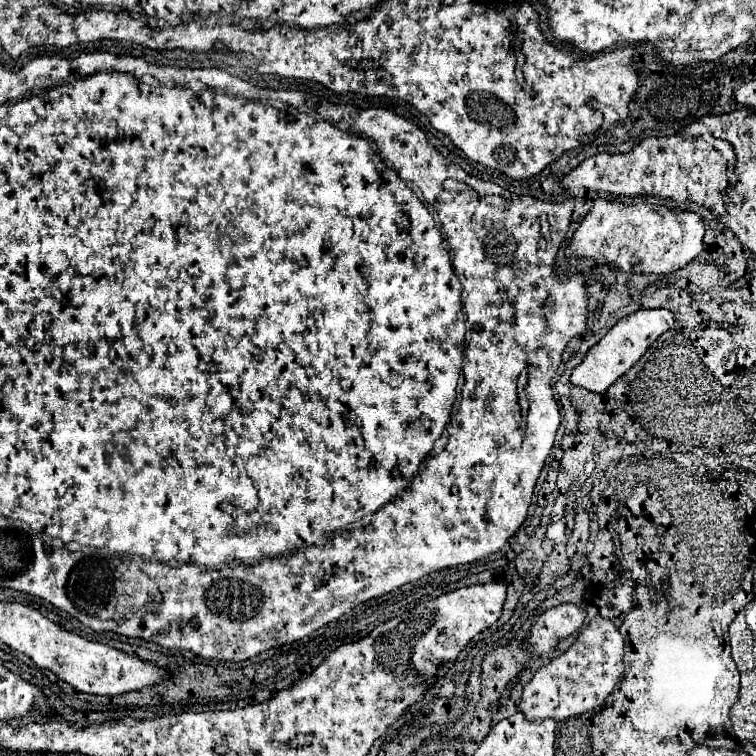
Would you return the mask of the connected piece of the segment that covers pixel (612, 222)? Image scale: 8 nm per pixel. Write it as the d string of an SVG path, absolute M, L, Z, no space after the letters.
M598 198L580 222L566 248L566 260L586 258L620 272L670 274L684 268L702 252L704 222L698 214L676 212L666 206L636 202L632 206Z

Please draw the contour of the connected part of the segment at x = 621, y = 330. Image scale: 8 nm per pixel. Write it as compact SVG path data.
M658 308L658 310L638 310L626 318L622 318L614 328L608 330L608 334L594 344L586 358L572 370L570 382L574 386L586 388L590 392L606 392L616 378L620 378L622 374L626 374L640 358L642 354L656 342L656 338L660 334L664 334L666 330L674 328L674 314L670 310Z

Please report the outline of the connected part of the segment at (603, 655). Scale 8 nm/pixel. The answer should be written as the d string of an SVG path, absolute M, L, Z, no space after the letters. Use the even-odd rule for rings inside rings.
M602 616L592 618L586 628L578 630L574 644L544 664L524 686L520 712L526 716L526 720L542 722L546 718L566 720L598 708L622 678L622 648L624 640L614 622Z

